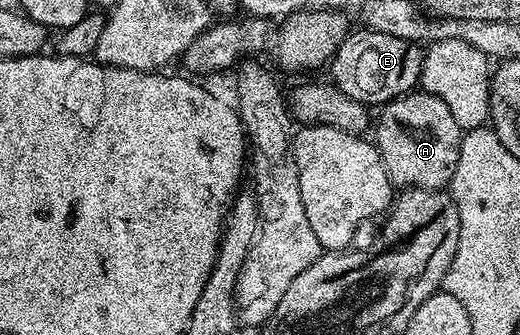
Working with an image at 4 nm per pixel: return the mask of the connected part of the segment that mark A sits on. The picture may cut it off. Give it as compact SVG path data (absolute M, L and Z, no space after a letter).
M411 91L381 106L373 126L373 144L382 156L391 185L402 189L445 190L460 159L462 130L443 99L423 91Z

